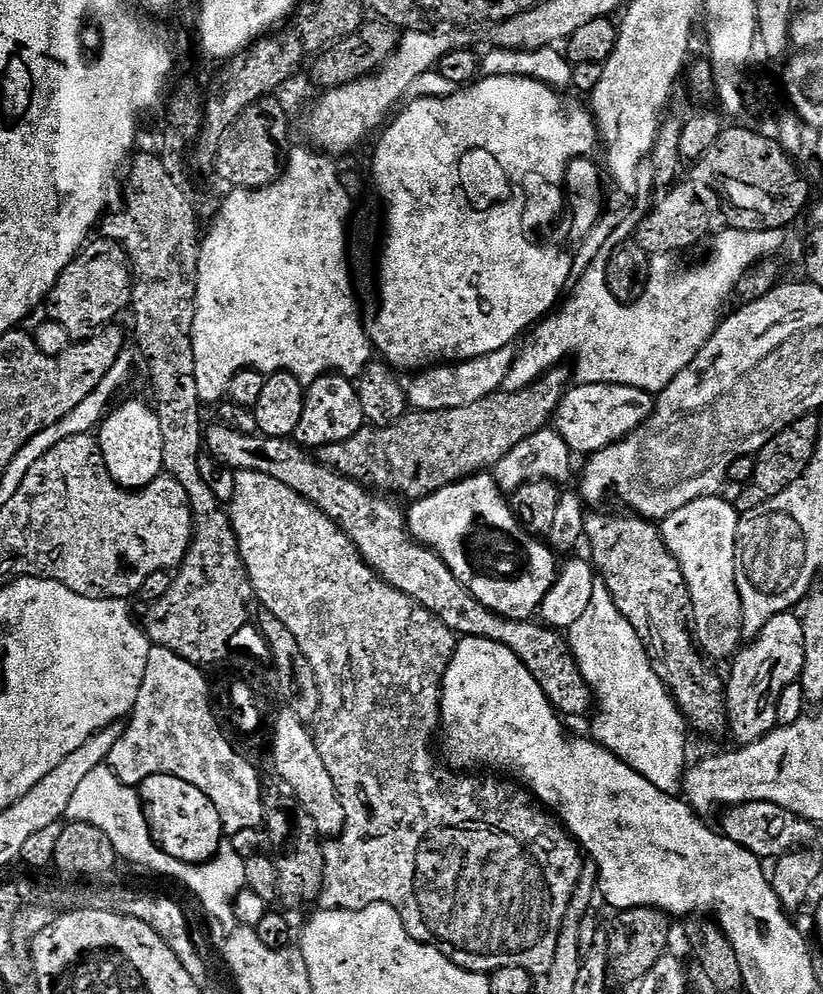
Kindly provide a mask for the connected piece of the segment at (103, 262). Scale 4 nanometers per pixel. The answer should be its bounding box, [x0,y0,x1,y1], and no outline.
[43,239,132,341]

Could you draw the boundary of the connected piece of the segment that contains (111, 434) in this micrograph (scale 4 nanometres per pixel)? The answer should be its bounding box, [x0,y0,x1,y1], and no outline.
[98,400,162,490]

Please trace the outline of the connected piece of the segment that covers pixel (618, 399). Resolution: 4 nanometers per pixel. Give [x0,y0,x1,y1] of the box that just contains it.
[552,384,654,456]

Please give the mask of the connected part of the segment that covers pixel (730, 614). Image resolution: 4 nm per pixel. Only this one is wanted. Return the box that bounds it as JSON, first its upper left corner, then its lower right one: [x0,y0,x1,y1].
[658,494,741,661]

